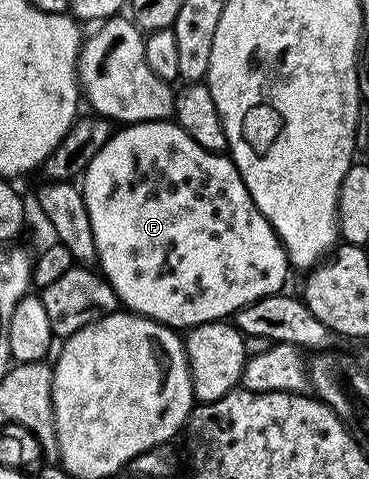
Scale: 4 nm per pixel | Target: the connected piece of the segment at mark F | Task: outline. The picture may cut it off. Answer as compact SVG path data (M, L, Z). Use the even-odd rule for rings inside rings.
M176 120L138 121L118 128L86 166L84 179L85 182L80 182L79 188L85 196L87 215L91 219L91 231L97 248L97 265L105 280L116 291L118 302L128 312L150 317L152 321L167 325L174 331L188 331L196 325L232 318L243 307L270 297L273 293L280 293L286 288L285 280L288 279L289 273L291 274L291 266L289 257L285 254L285 244L278 239L276 231L271 227L271 223L267 223L259 207L255 207L233 158L225 153L212 153L199 147L199 143L195 143L195 139L191 139L191 135L187 135L187 131L183 131L183 127L179 127Z

